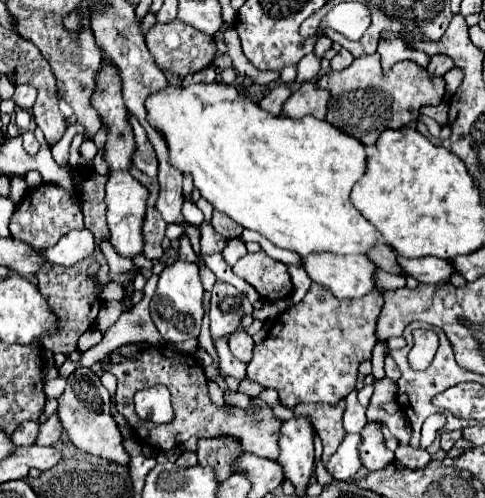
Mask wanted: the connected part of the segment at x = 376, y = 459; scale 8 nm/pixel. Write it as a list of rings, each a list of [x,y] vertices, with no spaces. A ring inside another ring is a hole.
[[[367,422],[362,430],[360,456],[368,470],[382,470],[388,462],[394,462],[394,452],[386,448],[382,428],[378,422]]]

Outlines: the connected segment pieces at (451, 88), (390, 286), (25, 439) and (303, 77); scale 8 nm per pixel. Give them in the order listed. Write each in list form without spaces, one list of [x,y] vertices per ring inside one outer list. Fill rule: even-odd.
[[[455,67],[446,73],[443,78],[446,82],[446,93],[444,95],[444,100],[449,101],[462,83],[463,71]]]
[[[384,270],[376,272],[376,284],[378,288],[384,290],[396,290],[396,288],[404,288],[406,286],[406,278],[402,274],[390,274]]]
[[[22,422],[12,434],[12,442],[16,446],[32,446],[36,444],[38,430],[40,430],[40,422]]]
[[[309,53],[297,64],[297,76],[295,81],[302,83],[303,81],[310,81],[319,72],[321,61],[314,54]]]

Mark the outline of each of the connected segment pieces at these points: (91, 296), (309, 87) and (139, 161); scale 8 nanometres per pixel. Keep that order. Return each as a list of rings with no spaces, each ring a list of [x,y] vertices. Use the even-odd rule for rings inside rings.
[[[96,246],[96,252],[90,260],[82,260],[70,268],[64,268],[64,266],[58,266],[58,264],[52,264],[52,262],[46,262],[36,278],[38,278],[38,288],[42,292],[42,296],[48,300],[48,304],[52,306],[52,310],[58,314],[60,322],[58,322],[58,334],[52,336],[52,338],[44,338],[42,340],[42,346],[52,350],[52,352],[60,352],[64,356],[68,356],[70,352],[76,350],[76,344],[78,344],[78,338],[94,324],[96,316],[98,316],[98,310],[100,310],[100,300],[96,296],[96,286],[98,284],[104,284],[108,282],[108,274],[106,274],[106,258],[102,256],[100,248]],[[90,260],[98,262],[100,264],[100,270],[96,274],[96,280],[92,280],[88,276],[88,268],[90,268]]]
[[[304,82],[286,102],[282,112],[288,118],[302,118],[306,114],[312,114],[320,120],[326,118],[328,112],[328,90],[318,88],[314,82]]]
[[[130,118],[130,124],[134,128],[134,138],[136,138],[136,154],[134,154],[134,166],[142,170],[144,174],[156,178],[158,174],[158,160],[154,146],[148,142],[148,136],[144,134],[144,128],[140,126],[138,118]]]

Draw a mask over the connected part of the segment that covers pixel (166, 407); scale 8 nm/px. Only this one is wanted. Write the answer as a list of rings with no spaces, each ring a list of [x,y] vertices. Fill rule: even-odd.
[[[163,385],[152,386],[136,392],[134,404],[136,412],[146,420],[160,422],[160,424],[172,420],[170,392]]]

